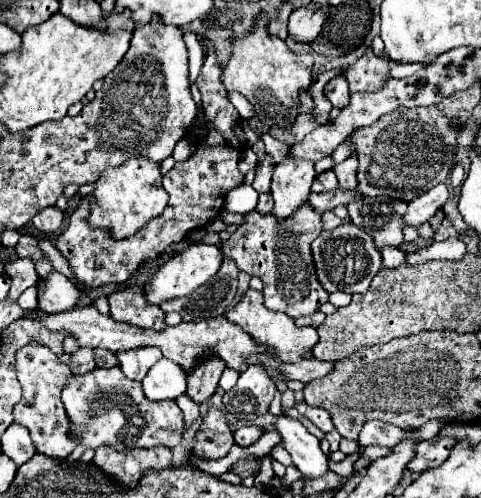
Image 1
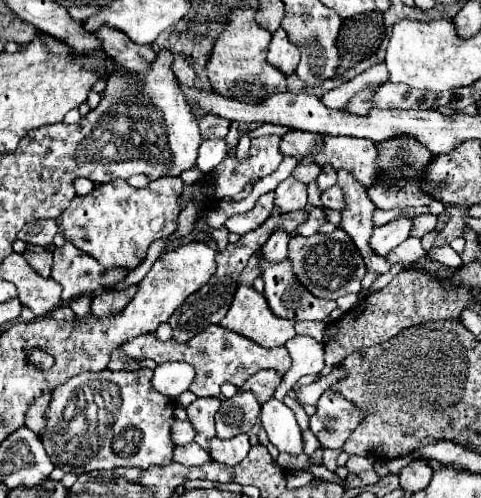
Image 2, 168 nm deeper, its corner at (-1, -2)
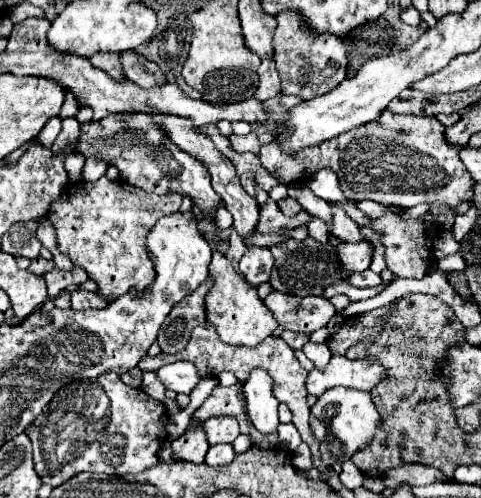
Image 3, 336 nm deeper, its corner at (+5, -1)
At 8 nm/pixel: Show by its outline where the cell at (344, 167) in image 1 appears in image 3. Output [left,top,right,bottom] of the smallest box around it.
[348,269,382,287]

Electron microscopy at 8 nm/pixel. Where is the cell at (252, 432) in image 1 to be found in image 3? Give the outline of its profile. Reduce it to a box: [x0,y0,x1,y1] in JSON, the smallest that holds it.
[206,443,234,467]

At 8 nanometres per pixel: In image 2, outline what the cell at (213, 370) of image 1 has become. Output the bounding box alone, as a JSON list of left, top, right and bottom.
[186,398,220,452]

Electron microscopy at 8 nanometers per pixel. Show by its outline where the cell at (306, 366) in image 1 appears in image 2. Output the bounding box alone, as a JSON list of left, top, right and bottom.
[240,370,280,404]

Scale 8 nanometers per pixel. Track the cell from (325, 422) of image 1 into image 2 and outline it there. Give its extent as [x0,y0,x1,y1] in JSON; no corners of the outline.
[310,390,366,450]

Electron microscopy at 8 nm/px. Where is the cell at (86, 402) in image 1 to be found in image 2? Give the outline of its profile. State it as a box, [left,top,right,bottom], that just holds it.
[42,370,174,472]

